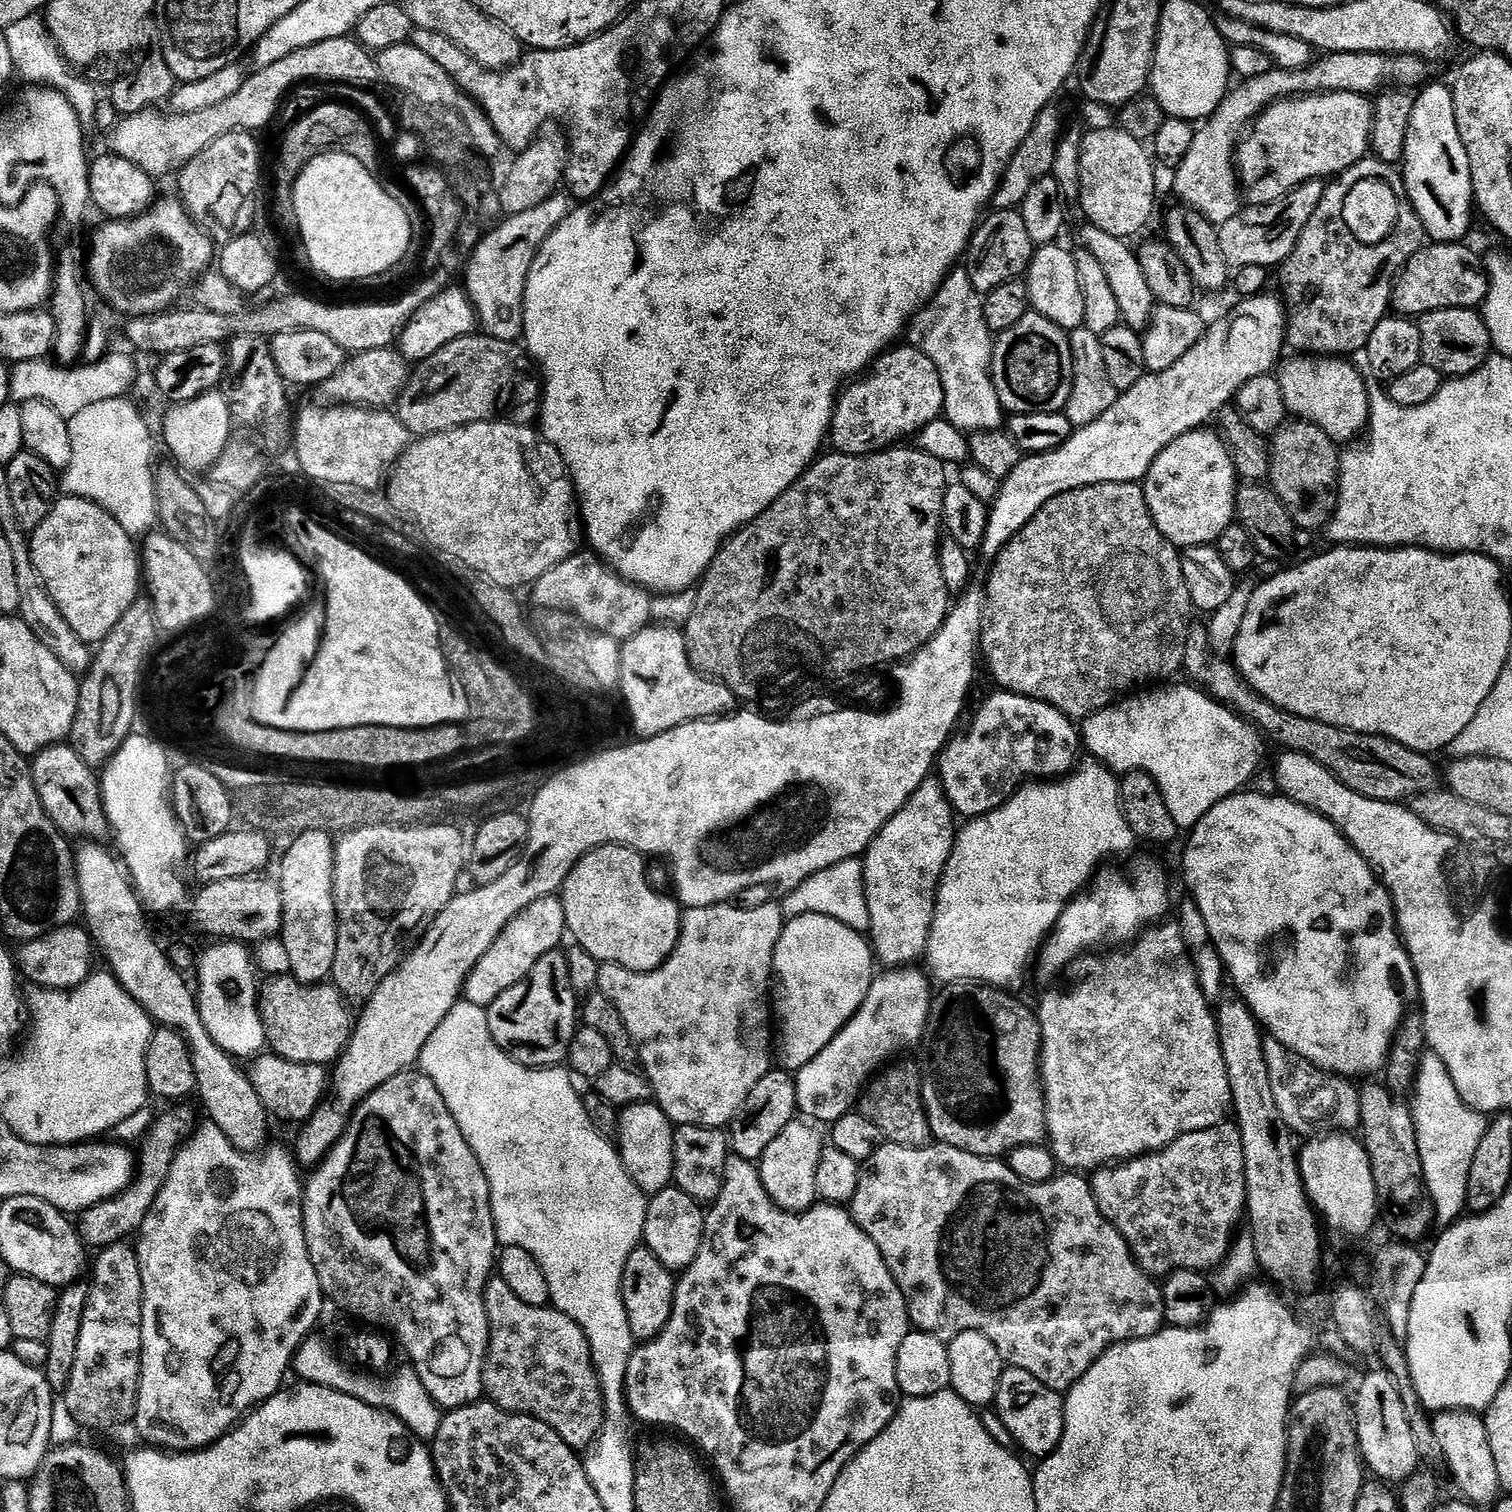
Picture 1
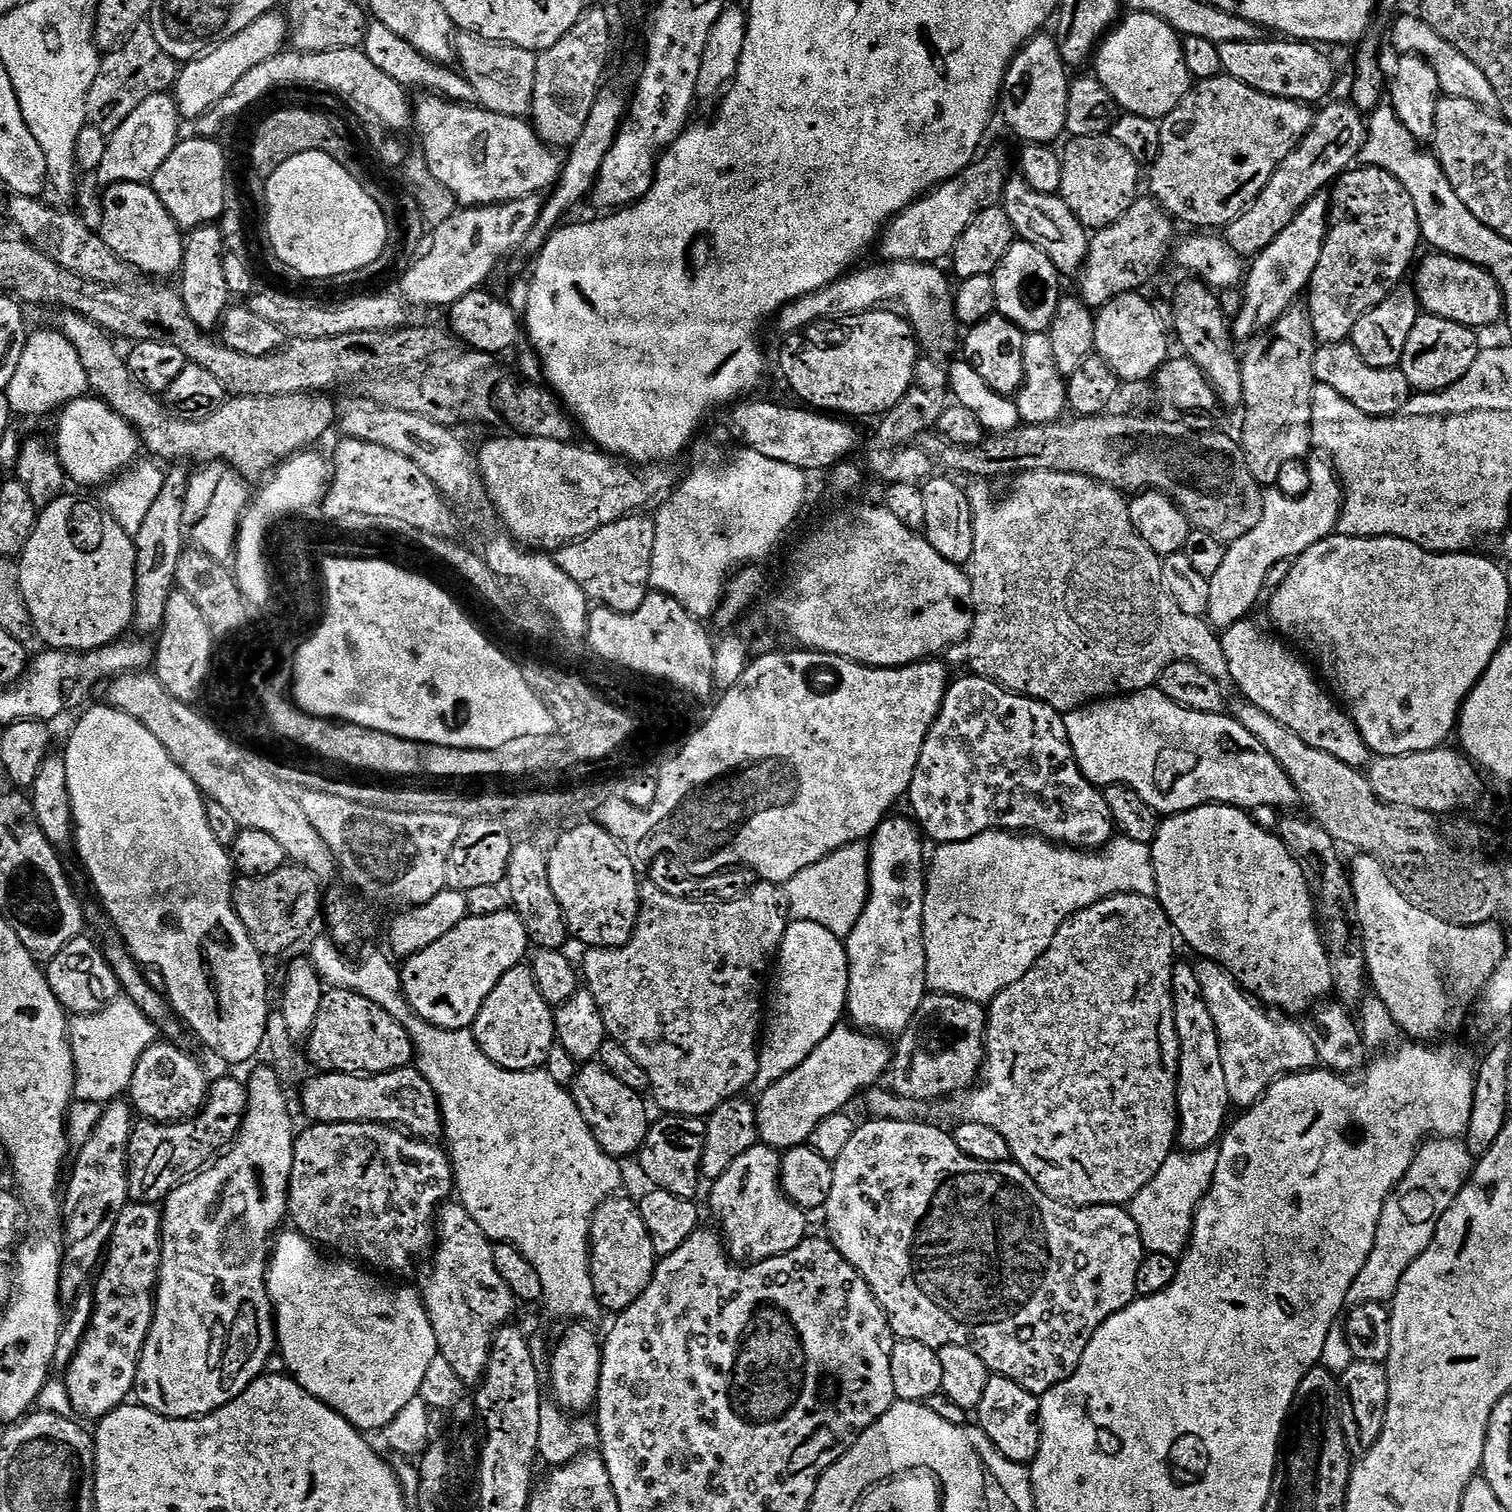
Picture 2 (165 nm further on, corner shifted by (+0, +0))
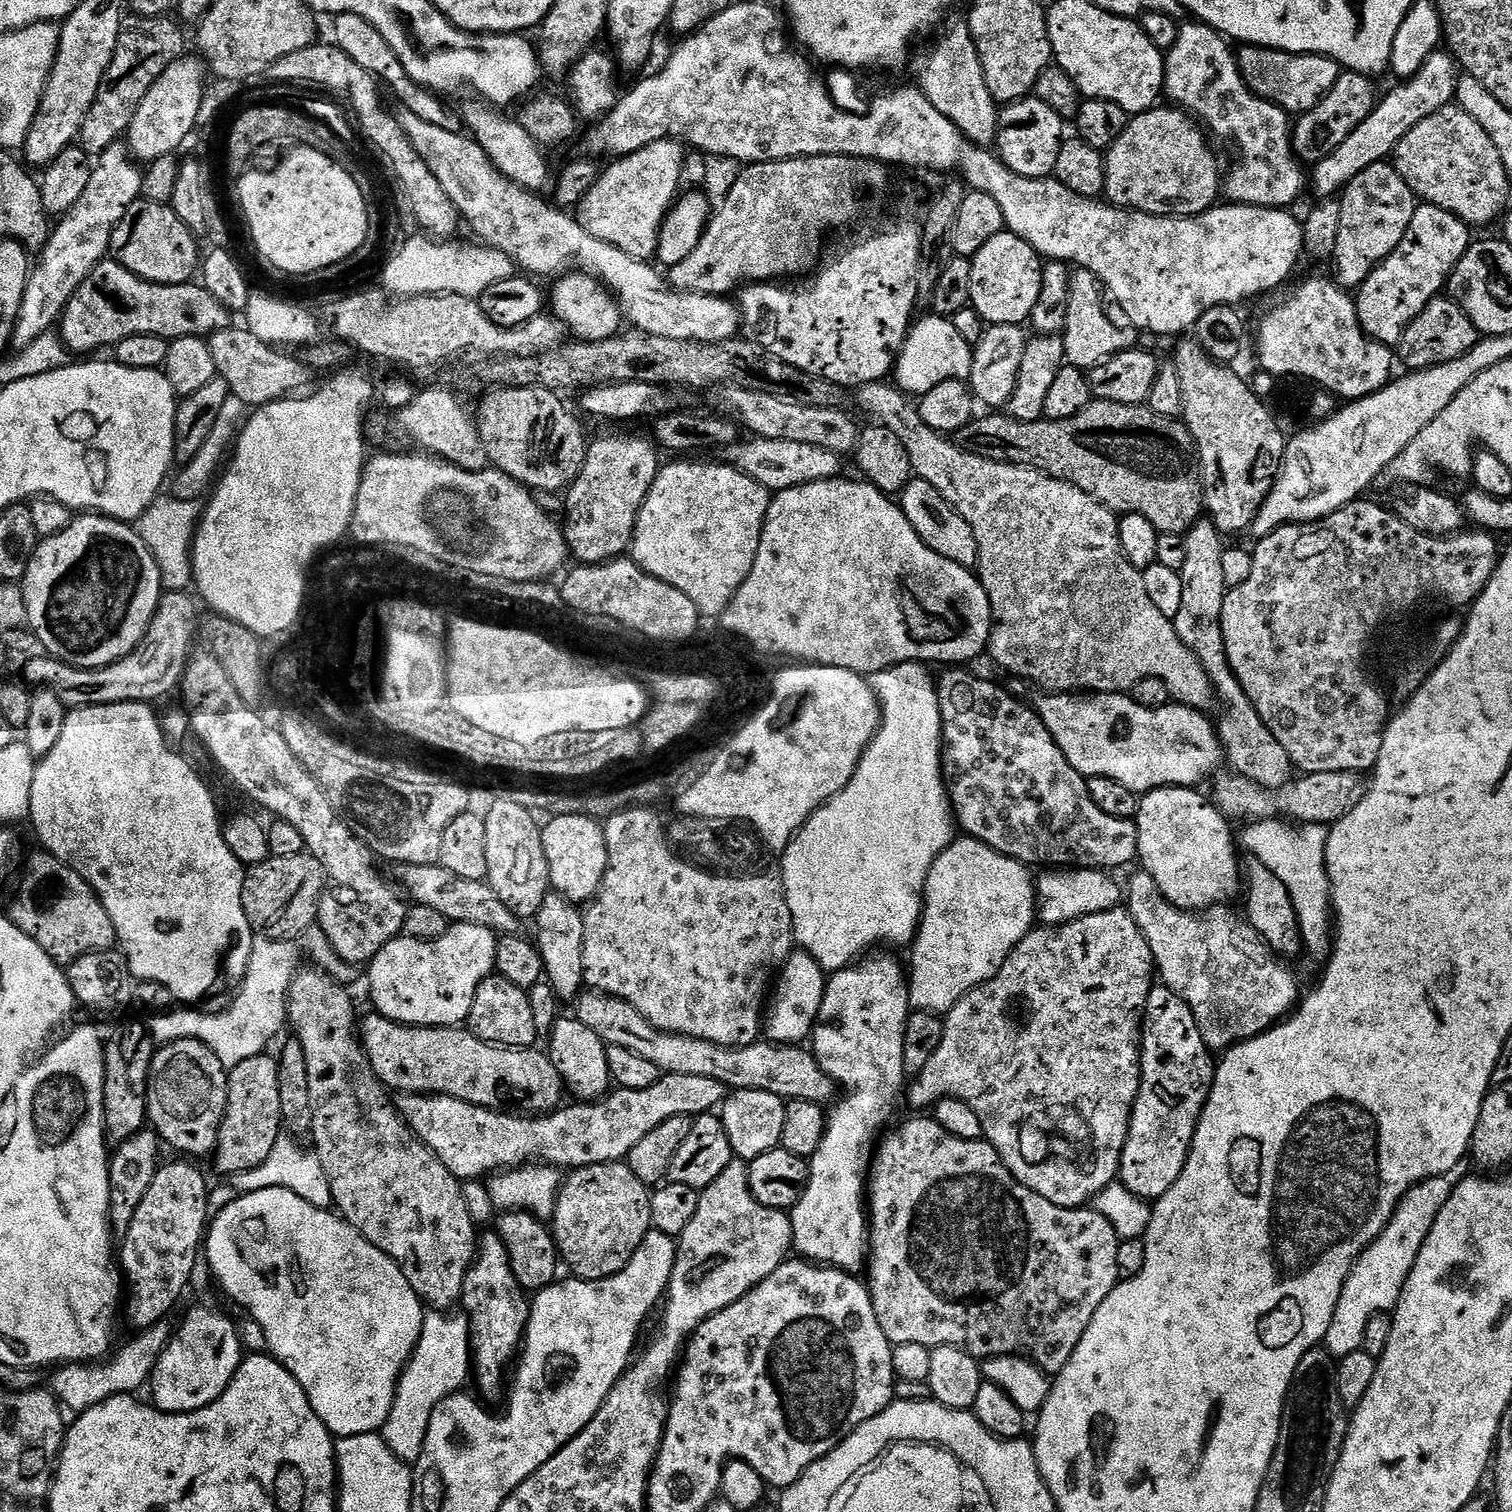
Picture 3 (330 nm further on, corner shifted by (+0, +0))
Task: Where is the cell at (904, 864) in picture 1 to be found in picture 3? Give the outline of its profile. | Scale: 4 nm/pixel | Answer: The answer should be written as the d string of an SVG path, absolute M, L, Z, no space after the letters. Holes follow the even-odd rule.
M871 956L831 973L830 983L824 990L820 1019L810 1037L810 1051L825 1074L845 1092L845 1096L841 1095L831 1105L832 1112L830 1108L827 1113L828 1128L818 1150L810 1158L808 1184L804 1187L802 1198L790 1210L793 1249L809 1262L843 1268L845 1272L853 1274L859 1273L863 1264L865 1267L870 1256L866 1181L874 1159L874 1145L881 1133L889 1127L887 1124L896 1112L896 1103L902 1100L906 1088L904 1035L910 1026L909 977L905 965L903 968L892 956Z

